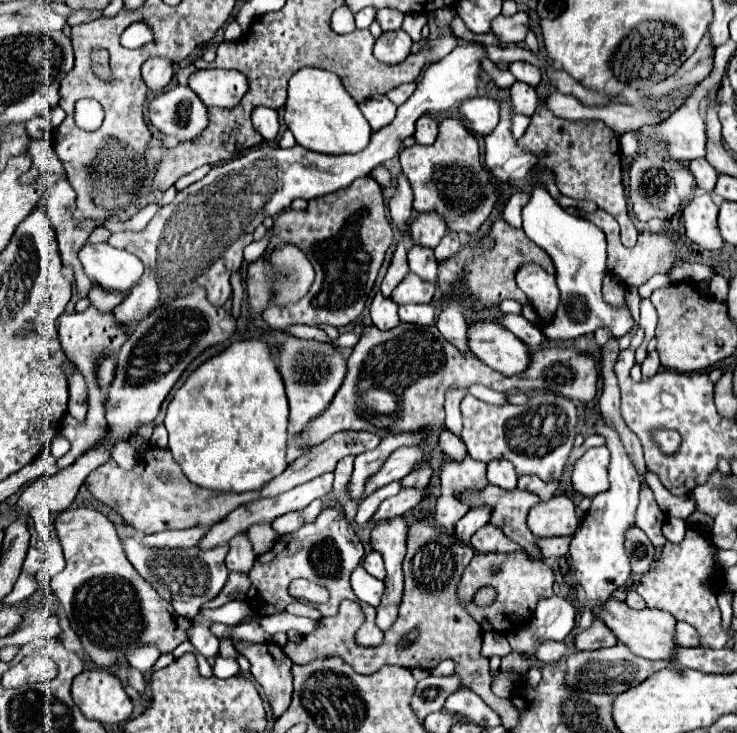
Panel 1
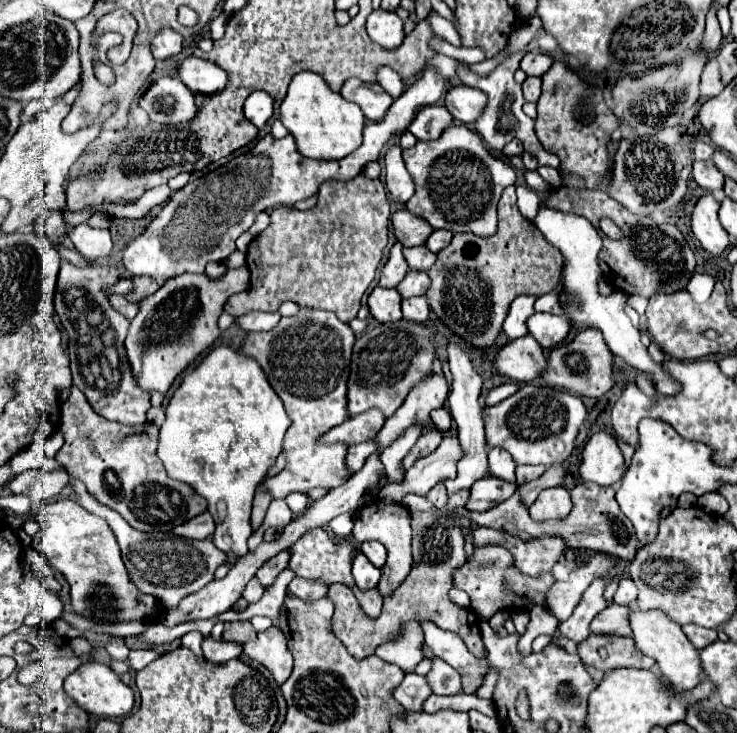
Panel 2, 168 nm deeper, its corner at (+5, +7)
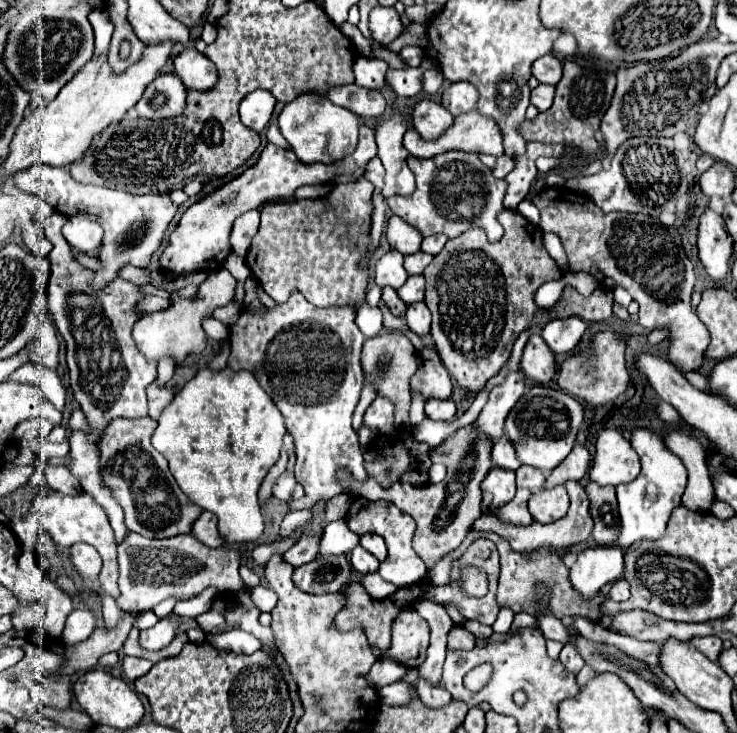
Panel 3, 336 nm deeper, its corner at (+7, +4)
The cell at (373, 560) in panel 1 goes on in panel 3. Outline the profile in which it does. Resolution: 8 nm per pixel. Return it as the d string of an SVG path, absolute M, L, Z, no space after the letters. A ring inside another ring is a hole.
M365 533L365 535L361 535L361 545L363 545L369 553L373 553L379 561L385 561L385 557L387 557L387 547L385 547L383 537L379 537L379 535L375 535L375 533Z

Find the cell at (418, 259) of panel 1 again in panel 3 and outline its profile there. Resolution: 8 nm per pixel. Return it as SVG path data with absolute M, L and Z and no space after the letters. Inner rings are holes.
M413 253L413 255L407 255L405 257L405 269L409 275L419 275L425 271L425 267L431 263L433 255L427 255L427 253Z

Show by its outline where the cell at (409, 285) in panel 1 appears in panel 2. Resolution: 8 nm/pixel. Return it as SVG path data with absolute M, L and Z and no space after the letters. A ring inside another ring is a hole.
M409 270L407 276L397 284L397 292L401 294L401 298L411 298L411 296L423 296L431 286L431 280L427 276L427 272L419 272L419 270Z

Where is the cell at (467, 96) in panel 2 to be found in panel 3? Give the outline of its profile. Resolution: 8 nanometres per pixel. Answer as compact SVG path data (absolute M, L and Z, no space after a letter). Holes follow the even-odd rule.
M467 81L451 83L443 91L443 107L453 115L461 115L465 111L471 111L477 105L477 89Z

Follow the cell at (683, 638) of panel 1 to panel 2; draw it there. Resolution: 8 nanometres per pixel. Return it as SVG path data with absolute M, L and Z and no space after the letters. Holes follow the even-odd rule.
M685 624L683 626L683 632L685 632L685 636L691 640L691 644L697 650L705 648L707 644L711 644L717 638L717 630L707 630L707 628L697 626L697 624Z

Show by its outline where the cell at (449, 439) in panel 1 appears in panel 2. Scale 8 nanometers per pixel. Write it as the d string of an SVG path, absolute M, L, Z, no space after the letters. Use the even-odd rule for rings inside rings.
M439 408L435 412L431 412L431 420L433 420L433 426L439 430L439 432L447 432L451 428L451 414L449 410L445 408Z

